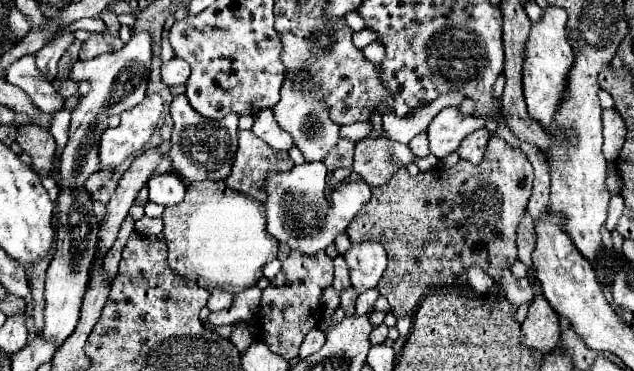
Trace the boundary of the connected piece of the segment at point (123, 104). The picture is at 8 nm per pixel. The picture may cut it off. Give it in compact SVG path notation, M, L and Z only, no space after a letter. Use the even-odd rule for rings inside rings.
M136 32L120 52L102 54L86 62L78 60L72 66L70 78L90 82L90 92L80 96L78 106L72 112L68 144L58 164L60 172L60 194L56 198L58 236L56 236L56 254L46 272L46 310L44 310L46 326L42 330L42 336L46 340L58 340L62 344L78 324L80 304L88 284L88 272L96 256L96 242L98 242L98 218L92 212L92 198L86 192L84 184L88 176L100 168L98 142L100 134L108 128L108 116L122 114L124 110L130 110L132 106L144 100L148 86L150 58L152 58L150 34Z

